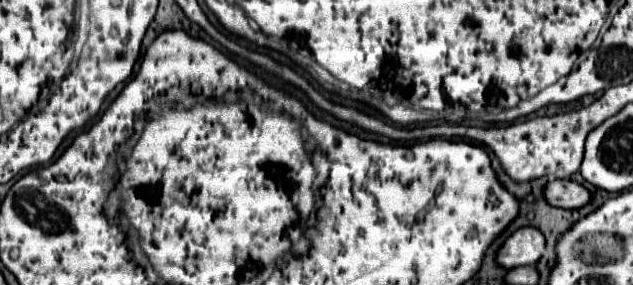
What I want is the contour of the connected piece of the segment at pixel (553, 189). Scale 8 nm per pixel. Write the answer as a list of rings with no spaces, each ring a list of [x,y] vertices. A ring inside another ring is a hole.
[[[549,180],[545,188],[545,198],[557,208],[581,210],[591,202],[591,192],[573,180]]]

